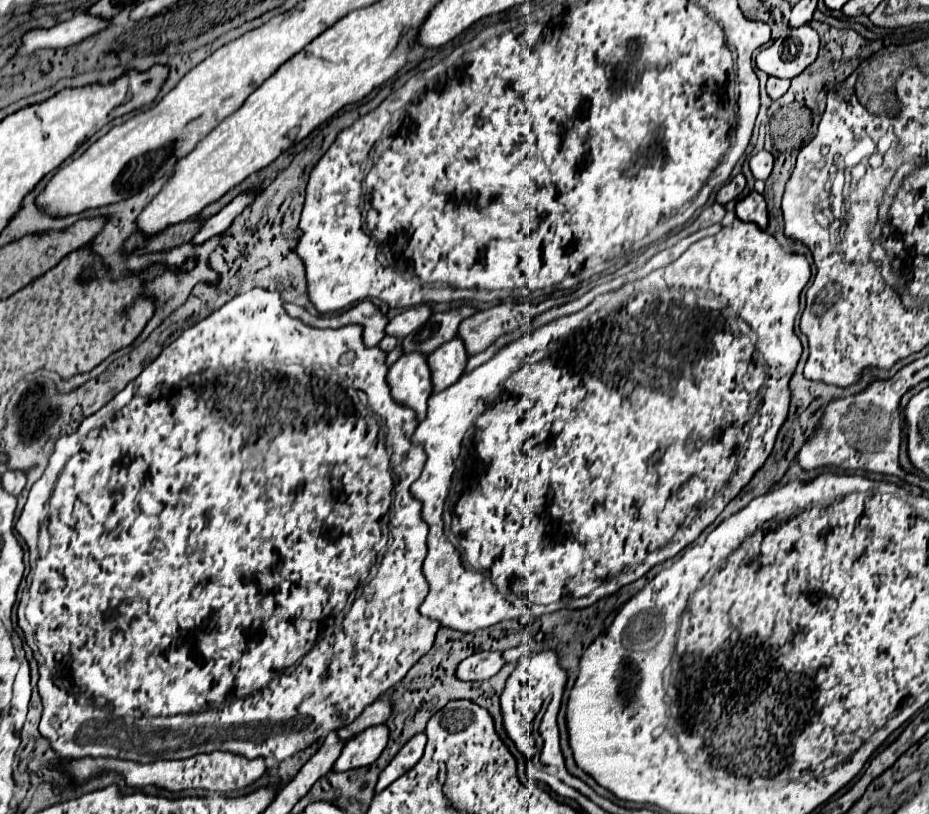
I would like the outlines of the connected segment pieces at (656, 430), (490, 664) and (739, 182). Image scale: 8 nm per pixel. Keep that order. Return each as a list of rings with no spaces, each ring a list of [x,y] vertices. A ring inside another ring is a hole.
[[[735,220],[731,226],[721,228],[715,236],[695,242],[675,262],[651,272],[645,278],[627,282],[619,290],[601,294],[577,314],[557,318],[553,322],[539,326],[529,334],[523,334],[515,342],[503,346],[499,354],[495,354],[489,362],[463,374],[459,382],[455,382],[447,390],[431,394],[427,416],[413,434],[413,442],[423,444],[427,454],[427,462],[423,466],[419,480],[411,484],[411,494],[423,504],[421,516],[429,524],[429,538],[427,538],[429,552],[423,562],[423,576],[429,582],[429,594],[425,602],[419,606],[419,612],[431,620],[439,620],[447,628],[459,632],[475,632],[479,628],[489,628],[509,618],[541,616],[563,608],[581,610],[595,604],[601,598],[615,594],[621,586],[635,582],[649,568],[667,558],[673,558],[687,544],[697,540],[697,536],[709,524],[715,522],[715,518],[723,512],[723,508],[749,484],[755,472],[765,464],[765,460],[773,450],[777,432],[787,420],[789,380],[801,358],[801,342],[793,332],[793,322],[799,312],[799,294],[809,282],[809,278],[811,278],[811,268],[803,254],[791,254],[769,232],[759,230],[759,226]],[[753,400],[759,402],[757,410],[749,410]],[[755,412],[759,414],[759,422],[751,430],[747,428],[747,424],[751,422]],[[467,430],[473,432],[467,490],[461,494],[459,502],[455,504],[453,522],[451,522],[451,532],[459,538],[459,548],[463,552],[459,554],[443,534],[441,514],[445,498],[449,494],[451,476],[455,472],[455,458],[459,456],[461,440]]]
[[[501,652],[473,654],[459,664],[457,676],[461,680],[489,680],[503,668],[503,664],[505,664],[505,660],[503,660]]]
[[[737,174],[733,180],[729,180],[727,184],[723,184],[723,188],[717,192],[717,202],[719,204],[727,204],[731,200],[735,200],[745,188],[745,176]]]

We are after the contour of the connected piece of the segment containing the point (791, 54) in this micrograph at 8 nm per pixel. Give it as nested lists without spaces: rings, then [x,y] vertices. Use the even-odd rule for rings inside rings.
[[[801,26],[789,30],[787,36],[781,36],[769,48],[761,50],[755,58],[759,70],[775,78],[795,78],[809,64],[815,62],[819,52],[819,36],[811,26]]]

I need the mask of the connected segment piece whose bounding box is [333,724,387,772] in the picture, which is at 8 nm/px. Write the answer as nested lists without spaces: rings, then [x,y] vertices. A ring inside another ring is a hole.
[[[371,726],[371,730],[359,734],[351,742],[345,742],[341,756],[333,764],[333,772],[345,772],[351,768],[361,768],[373,764],[383,748],[387,746],[387,726]]]

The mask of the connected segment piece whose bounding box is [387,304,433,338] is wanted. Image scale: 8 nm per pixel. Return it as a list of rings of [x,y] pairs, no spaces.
[[[427,304],[409,308],[409,310],[401,312],[399,316],[395,316],[395,318],[387,324],[387,334],[389,334],[389,336],[397,336],[397,338],[405,338],[405,336],[411,334],[413,330],[417,330],[431,314],[433,314],[433,312],[431,312],[431,306],[427,306]]]

